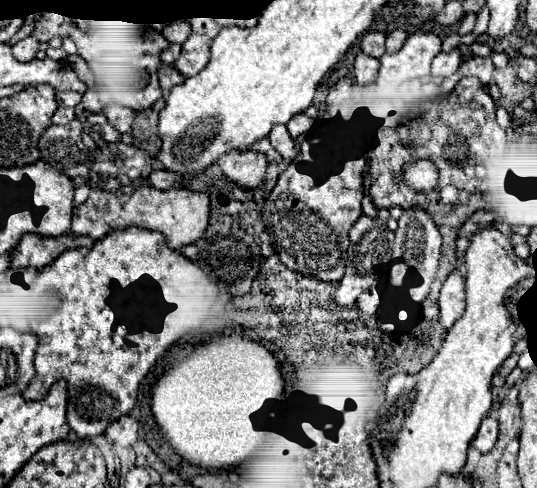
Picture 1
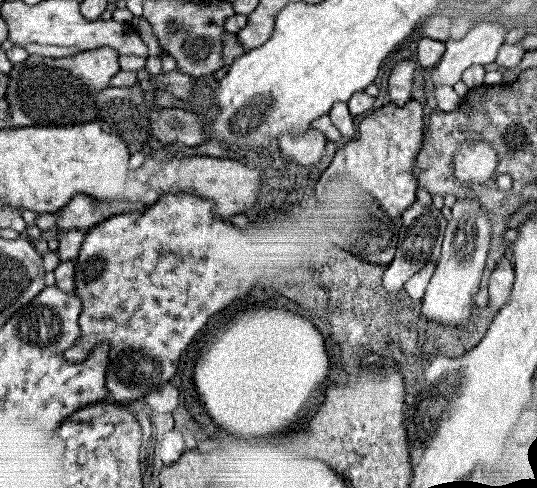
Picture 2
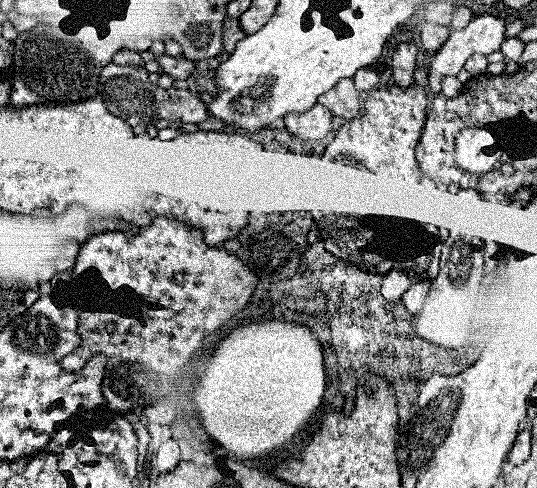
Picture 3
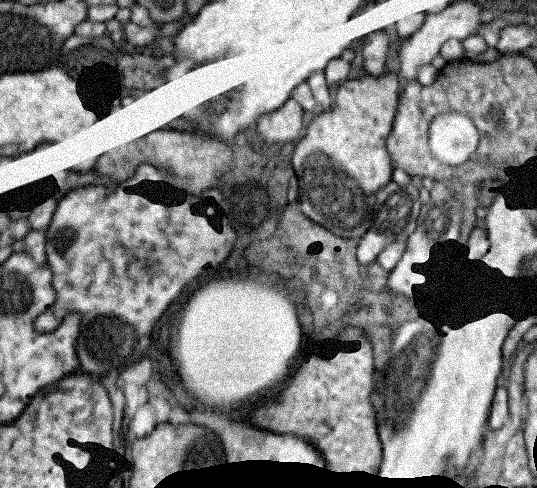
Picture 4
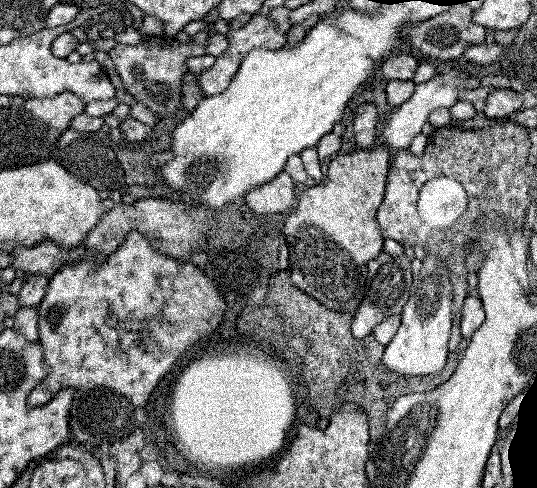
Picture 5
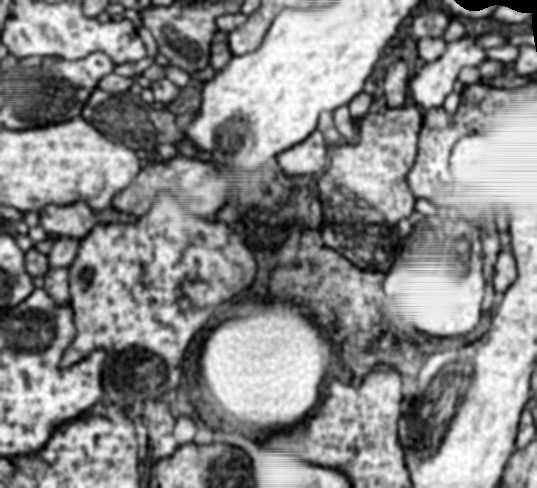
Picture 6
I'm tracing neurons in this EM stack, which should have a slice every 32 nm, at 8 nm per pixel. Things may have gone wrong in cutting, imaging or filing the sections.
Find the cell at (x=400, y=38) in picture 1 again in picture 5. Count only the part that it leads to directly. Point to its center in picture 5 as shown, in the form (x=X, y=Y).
(x=425, y=72)

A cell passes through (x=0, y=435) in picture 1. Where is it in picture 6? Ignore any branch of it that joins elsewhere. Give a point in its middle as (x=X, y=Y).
(x=21, y=395)

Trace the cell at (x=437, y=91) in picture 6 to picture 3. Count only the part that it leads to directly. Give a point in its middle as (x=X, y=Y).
(x=484, y=35)

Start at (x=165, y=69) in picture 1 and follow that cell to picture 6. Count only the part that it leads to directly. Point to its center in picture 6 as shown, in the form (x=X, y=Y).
(x=221, y=52)

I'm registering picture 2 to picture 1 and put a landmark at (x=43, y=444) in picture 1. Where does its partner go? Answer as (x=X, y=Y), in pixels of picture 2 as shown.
(x=82, y=404)

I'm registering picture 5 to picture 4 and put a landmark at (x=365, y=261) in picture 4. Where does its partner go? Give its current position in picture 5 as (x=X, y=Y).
(x=359, y=334)

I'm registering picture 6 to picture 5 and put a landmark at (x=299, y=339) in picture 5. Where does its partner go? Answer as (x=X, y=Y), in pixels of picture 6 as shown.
(x=332, y=297)

